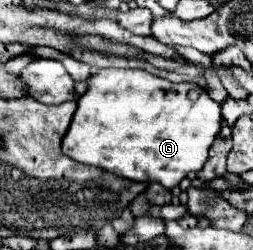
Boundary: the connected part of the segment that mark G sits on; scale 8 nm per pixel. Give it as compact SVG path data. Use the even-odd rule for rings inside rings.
M101 69L99 73L95 73L95 75L89 77L89 89L85 91L85 95L79 97L79 101L77 101L77 111L75 111L73 121L71 121L71 125L69 125L69 129L67 129L67 133L65 133L65 137L63 137L61 149L63 149L63 153L65 153L67 157L71 157L71 159L75 159L75 161L79 161L79 163L105 169L105 171L109 171L109 173L115 173L115 175L125 177L125 179L131 179L131 181L159 183L159 185L163 185L165 189L173 189L173 187L179 185L181 179L185 179L185 175L187 175L189 171L199 171L199 169L205 165L205 161L207 161L207 157L209 157L209 149L211 149L211 145L213 145L213 141L215 141L219 129L221 129L221 107L219 107L219 103L215 103L215 101L207 95L207 91L205 91L203 87L199 87L197 83L187 83L187 81L185 81L185 83L171 83L171 81L161 79L161 77L157 77L157 75L151 75L151 73L143 71L143 69Z

